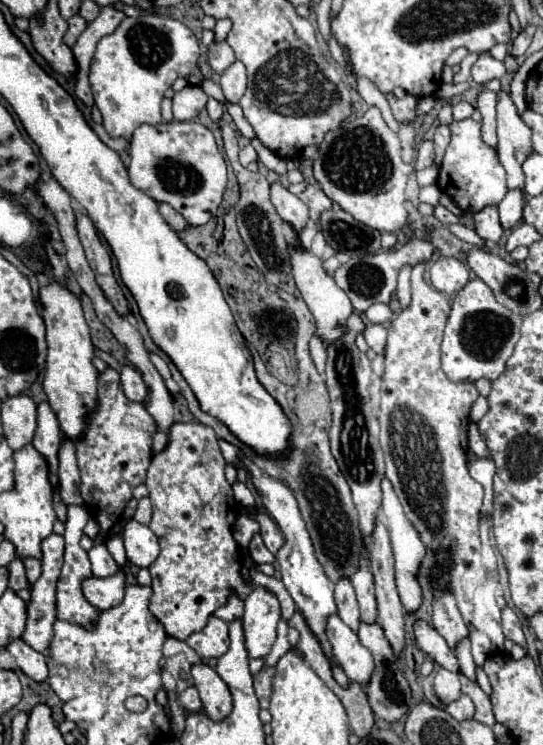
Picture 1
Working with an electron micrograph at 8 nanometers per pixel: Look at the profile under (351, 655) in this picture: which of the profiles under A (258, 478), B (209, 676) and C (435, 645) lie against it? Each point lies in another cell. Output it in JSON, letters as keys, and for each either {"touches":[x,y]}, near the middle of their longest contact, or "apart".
{"A":{"touches":[332,649]},"B":"apart","C":"apart"}

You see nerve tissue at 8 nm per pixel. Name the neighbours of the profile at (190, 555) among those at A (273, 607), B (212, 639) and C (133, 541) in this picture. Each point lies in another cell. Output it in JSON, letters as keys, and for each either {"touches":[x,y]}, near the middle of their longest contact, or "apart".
{"A":{"touches":[249,592]},"B":{"touches":[201,628]},"C":{"touches":[158,544]}}

